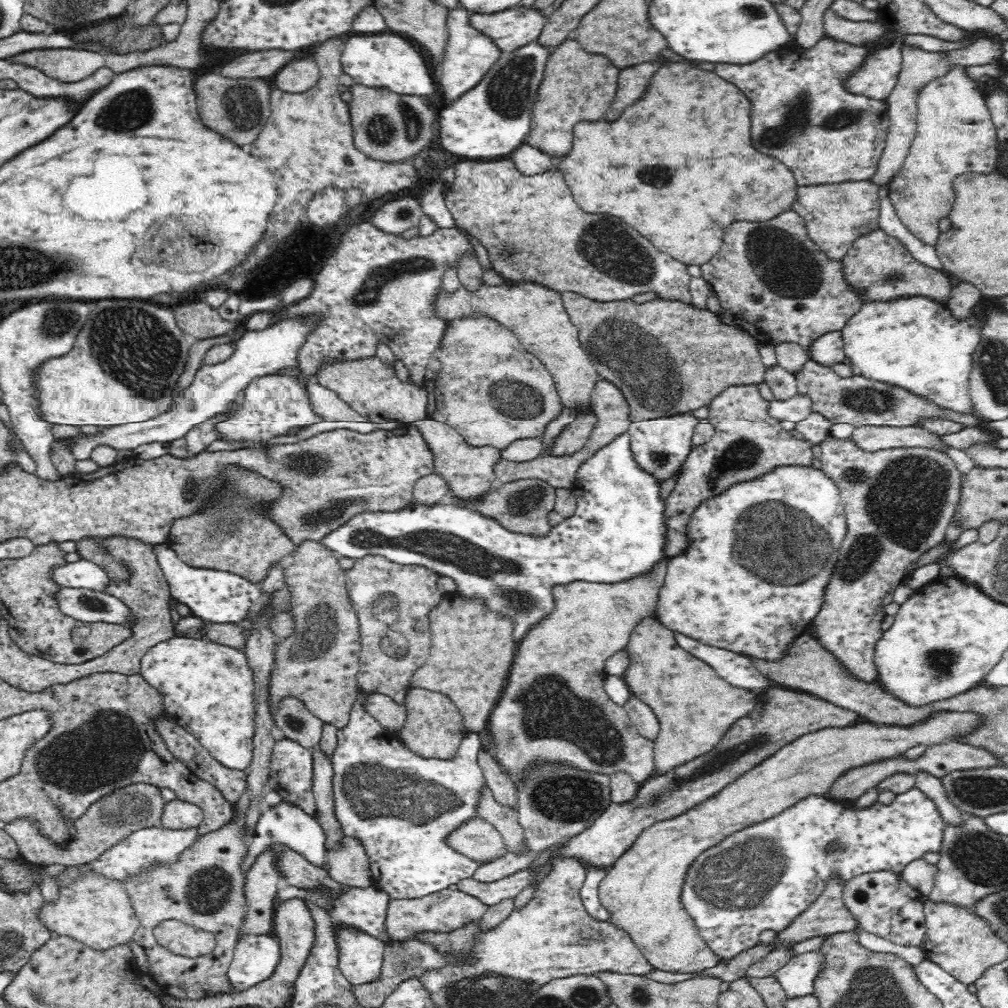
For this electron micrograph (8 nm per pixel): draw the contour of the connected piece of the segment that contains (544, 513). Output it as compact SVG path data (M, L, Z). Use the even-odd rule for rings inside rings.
M524 478L524 480L514 480L514 482L495 485L493 490L480 501L471 501L466 505L462 505L460 503L462 499L450 496L450 503L485 514L508 530L536 536L546 536L552 527L548 523L548 512L555 510L556 490L554 486L550 486L544 480Z

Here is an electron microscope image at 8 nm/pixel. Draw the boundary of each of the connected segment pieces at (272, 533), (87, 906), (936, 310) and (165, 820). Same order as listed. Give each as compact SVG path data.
M226 466L224 478L224 490L220 488L209 508L178 518L172 524L165 544L187 565L225 570L259 584L274 564L296 550L281 528L263 512L263 508L282 496L283 486L237 466Z
M90 864L77 866L77 868L81 872L81 878L68 886L58 887L60 894L58 894L59 898L54 903L44 901L44 907L39 913L40 921L50 929L50 932L57 932L62 936L74 938L75 941L80 941L94 950L108 950L114 948L114 946L129 944L133 940L134 932L138 930L139 920L123 882L98 877L92 871Z
M908 296L888 302L864 303L839 331L845 356L862 371L862 377L906 388L937 406L958 413L975 413L968 382L972 353L980 344L979 332L984 321L983 305L974 306L968 318L958 320L946 304L924 296Z
M176 799L165 802L161 826L169 829L198 828L204 821L203 810L194 804Z

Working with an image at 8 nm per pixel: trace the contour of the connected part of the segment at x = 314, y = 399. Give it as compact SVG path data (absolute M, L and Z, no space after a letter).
M317 376L308 380L309 402L316 415L325 421L370 422L368 418L354 412L338 395L318 384Z

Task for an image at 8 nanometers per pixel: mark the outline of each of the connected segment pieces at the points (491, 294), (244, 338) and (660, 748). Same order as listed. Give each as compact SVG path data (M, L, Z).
M504 282L498 286L482 283L475 291L460 286L455 293L441 290L433 302L434 314L447 324L462 316L487 316L517 336L518 342L542 362L555 382L566 407L588 409L590 398L601 377L582 348L578 327L566 313L561 293L536 283Z
M310 314L310 316L296 316L296 318L284 318L284 320L280 320L280 322L276 322L276 324L269 324L268 328L265 328L264 330L258 330L258 332L250 332L242 330L237 336L235 336L235 340L234 340L234 352L232 353L232 356L230 356L229 360L226 360L225 362L222 362L220 364L212 364L212 365L208 365L208 364L203 364L203 366L201 367L201 370L196 374L196 377L194 378L194 381L191 382L190 386L188 386L188 388L184 389L183 391L180 392L180 396L178 398L178 402L176 402L172 408L170 408L170 410L168 410L168 412L164 412L164 414L160 414L160 416L156 416L156 418L151 418L151 420L145 421L145 422L138 422L138 423L129 423L126 425L121 425L121 426L116 426L116 427L104 427L101 428L96 434L92 434L90 436L82 436L81 434L78 435L76 438L74 438L74 441L71 442L71 453L72 456L76 459L76 460L88 460L88 458L91 458L90 454L92 454L92 450L94 450L94 448L96 448L96 446L102 446L102 444L105 444L106 446L109 446L110 448L113 448L116 452L122 452L122 450L133 450L135 451L136 448L138 448L138 446L142 446L142 444L152 444L152 443L171 443L174 440L183 438L194 426L196 426L196 424L202 424L202 422L205 422L206 420L210 420L210 418L212 418L213 416L216 416L217 414L223 413L223 412L227 412L231 406L232 403L236 402L236 400L239 400L239 396L241 394L242 391L244 391L247 387L248 384L250 384L250 382L252 382L252 380L255 380L256 377L260 377L263 375L272 375L275 374L276 372L278 372L278 370L286 370L286 368L293 368L293 370L299 370L299 374L300 374L300 369L298 369L298 357L296 357L296 353L298 352L298 349L301 347L301 344L305 341L305 336L308 333L311 333L311 330L319 323L319 316L315 316L315 314Z
M656 617L642 618L631 633L627 650L629 665L623 680L630 692L645 702L658 717L659 732L653 740L655 774L682 766L708 754L737 720L750 714L758 695L726 682L709 664L676 643L674 632Z

